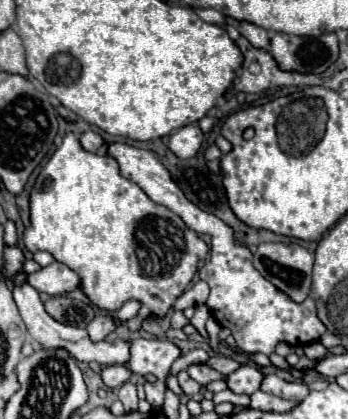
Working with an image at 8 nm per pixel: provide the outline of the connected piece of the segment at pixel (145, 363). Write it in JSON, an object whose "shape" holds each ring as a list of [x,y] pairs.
{"shape":[[[132,339],[132,347],[130,347],[130,361],[128,367],[138,373],[152,373],[158,379],[166,377],[170,365],[182,355],[180,347],[176,347],[172,341],[168,339]]]}

